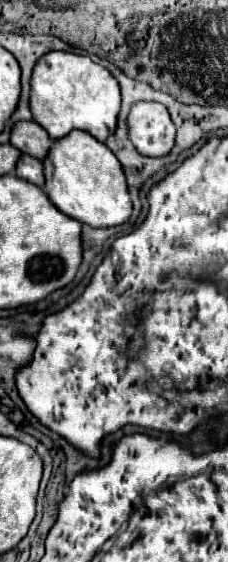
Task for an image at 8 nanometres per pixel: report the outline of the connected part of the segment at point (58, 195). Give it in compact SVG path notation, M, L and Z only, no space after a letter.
M71 131L61 139L53 139L47 157L43 159L43 191L59 211L91 225L111 227L121 225L131 215L131 199L127 195L127 183L117 157L109 147L87 131Z

